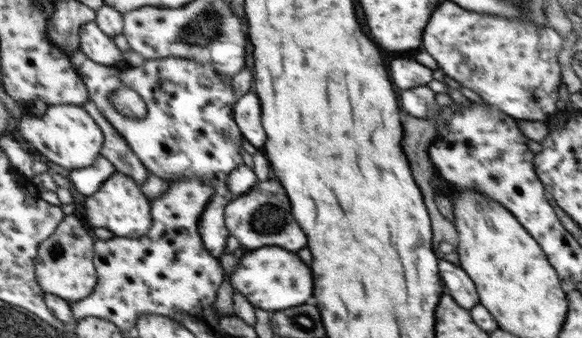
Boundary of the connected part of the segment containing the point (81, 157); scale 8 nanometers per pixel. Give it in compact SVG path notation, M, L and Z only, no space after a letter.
M50 104L40 118L36 116L20 118L19 130L32 148L69 171L92 166L101 155L104 133L82 106Z

